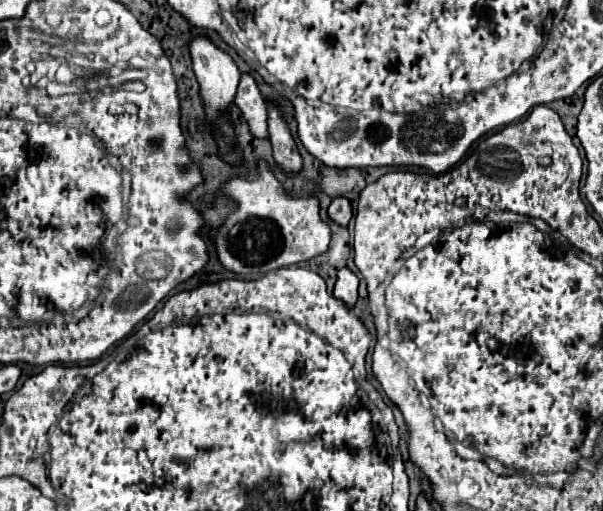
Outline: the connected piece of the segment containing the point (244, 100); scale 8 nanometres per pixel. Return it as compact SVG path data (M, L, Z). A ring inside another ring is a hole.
M242 74L240 78L236 106L240 108L244 120L248 122L252 136L268 138L268 106L250 74Z

